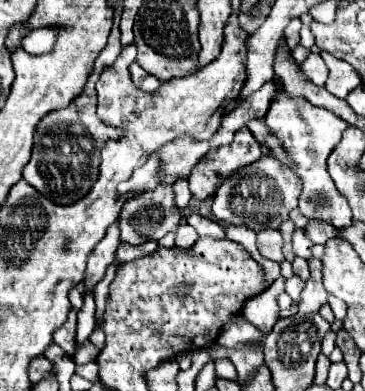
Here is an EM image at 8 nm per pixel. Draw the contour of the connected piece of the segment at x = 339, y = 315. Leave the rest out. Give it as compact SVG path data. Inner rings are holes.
M328 294L328 301L336 319L344 319L347 313L347 305L334 295Z

